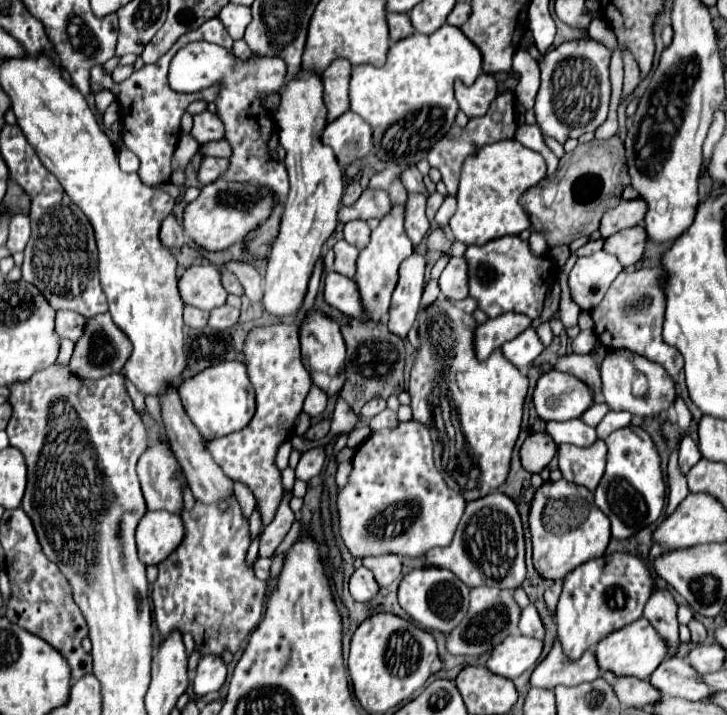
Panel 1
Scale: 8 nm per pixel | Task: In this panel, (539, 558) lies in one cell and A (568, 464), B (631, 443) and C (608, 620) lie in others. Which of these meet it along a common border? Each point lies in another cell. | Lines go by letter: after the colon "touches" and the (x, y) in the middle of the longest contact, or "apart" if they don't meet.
A: touches (577, 483)
B: touches (604, 515)
C: touches (583, 563)

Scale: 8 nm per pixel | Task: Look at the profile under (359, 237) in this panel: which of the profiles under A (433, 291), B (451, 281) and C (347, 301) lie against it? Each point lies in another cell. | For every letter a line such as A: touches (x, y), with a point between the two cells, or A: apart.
A: apart
B: apart
C: apart

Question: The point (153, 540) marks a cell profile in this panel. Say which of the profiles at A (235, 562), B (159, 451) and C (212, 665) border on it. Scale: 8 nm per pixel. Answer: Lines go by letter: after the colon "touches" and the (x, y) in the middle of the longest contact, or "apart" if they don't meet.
A: touches (182, 540)
B: touches (163, 509)
C: apart

